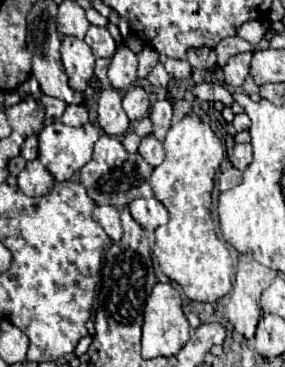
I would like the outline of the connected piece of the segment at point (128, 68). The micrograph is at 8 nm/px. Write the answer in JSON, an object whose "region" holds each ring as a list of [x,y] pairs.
{"region":[[[119,46],[115,56],[111,58],[109,80],[111,80],[113,88],[117,88],[121,92],[127,92],[133,86],[133,82],[137,80],[137,56],[129,48]]]}

